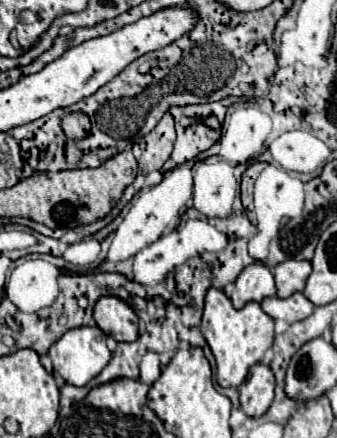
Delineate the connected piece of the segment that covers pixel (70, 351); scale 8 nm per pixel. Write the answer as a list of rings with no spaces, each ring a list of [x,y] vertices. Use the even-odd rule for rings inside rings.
[[[78,327],[66,331],[48,351],[54,371],[70,385],[84,387],[88,381],[92,381],[110,361],[110,351],[106,347],[106,335],[98,327]]]

